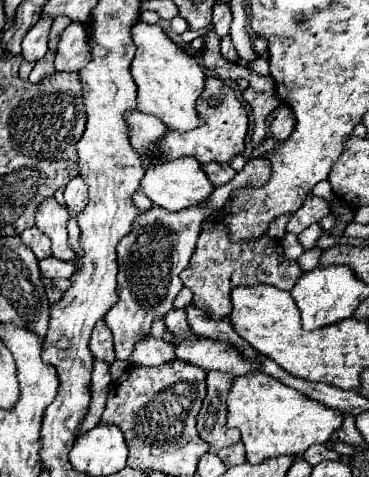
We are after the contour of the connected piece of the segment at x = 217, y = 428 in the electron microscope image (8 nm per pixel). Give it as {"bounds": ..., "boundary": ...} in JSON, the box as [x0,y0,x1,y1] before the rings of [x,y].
{"bounds":[196,372,240,452],"boundary":[[[208,372],[208,394],[196,416],[200,438],[210,444],[210,452],[218,452],[226,446],[240,442],[240,432],[226,426],[226,396],[232,386],[232,378],[224,372]]]}

